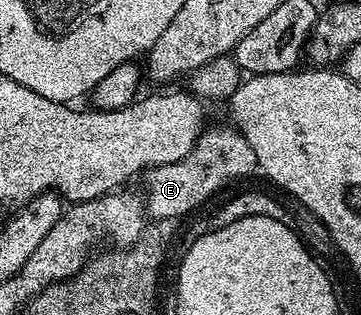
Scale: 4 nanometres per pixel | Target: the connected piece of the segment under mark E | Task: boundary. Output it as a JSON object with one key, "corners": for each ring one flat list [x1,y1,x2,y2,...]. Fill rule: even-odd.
{"corners":[[207,125,184,160,176,160,176,164,151,166,145,171,144,210,149,217,151,214,154,218,182,218,192,213,197,206,204,205,226,181,234,182,237,178,259,173,252,144,248,144,248,140,244,140,244,136,233,125,225,125]]}

